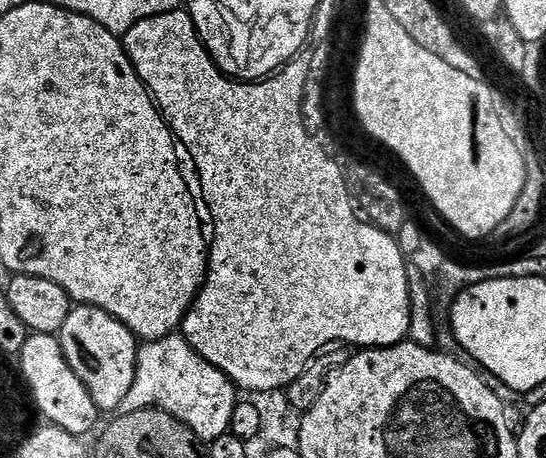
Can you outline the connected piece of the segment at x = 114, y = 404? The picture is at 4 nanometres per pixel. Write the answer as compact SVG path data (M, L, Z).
M77 304L70 315L66 315L66 323L62 323L58 336L66 363L70 363L74 375L82 379L96 406L102 411L119 410L122 399L126 399L130 387L134 387L138 338L106 311L82 304Z

